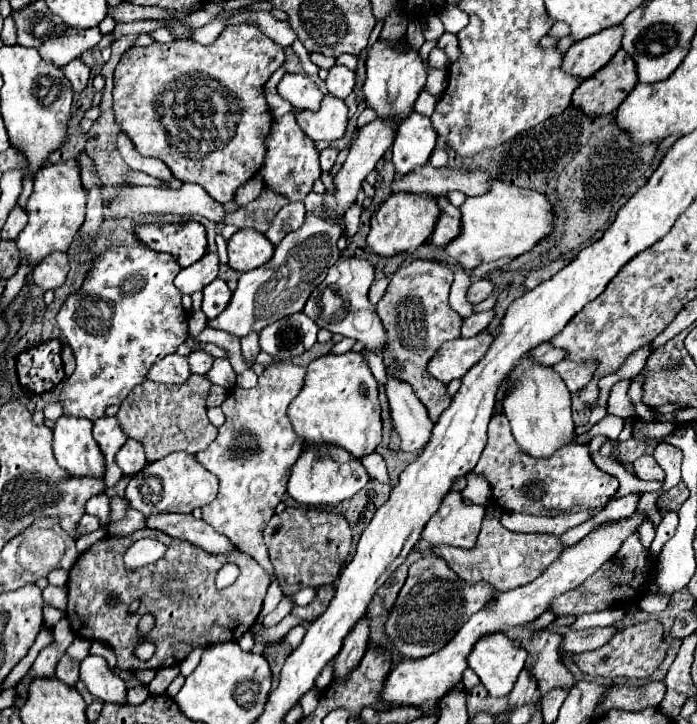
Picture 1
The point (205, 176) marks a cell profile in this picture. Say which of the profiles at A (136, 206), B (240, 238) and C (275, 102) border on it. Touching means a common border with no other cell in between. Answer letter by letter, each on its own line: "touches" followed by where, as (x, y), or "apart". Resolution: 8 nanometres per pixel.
A: touches (205, 190)
B: apart
C: touches (265, 91)

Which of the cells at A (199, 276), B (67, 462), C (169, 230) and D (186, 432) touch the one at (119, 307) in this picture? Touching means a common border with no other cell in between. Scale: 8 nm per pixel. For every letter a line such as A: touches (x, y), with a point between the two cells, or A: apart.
A: touches (175, 283)
B: touches (78, 416)
C: touches (161, 252)
D: touches (131, 391)

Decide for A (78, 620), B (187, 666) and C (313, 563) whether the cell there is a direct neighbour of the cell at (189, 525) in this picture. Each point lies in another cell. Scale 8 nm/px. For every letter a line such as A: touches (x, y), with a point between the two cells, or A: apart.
A: touches (188, 541)
B: apart
C: apart

